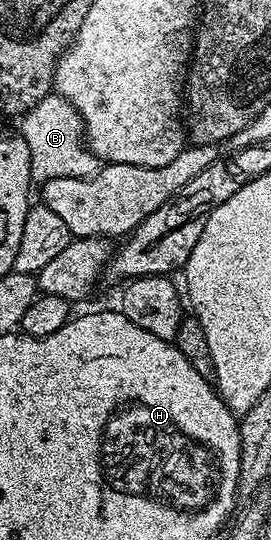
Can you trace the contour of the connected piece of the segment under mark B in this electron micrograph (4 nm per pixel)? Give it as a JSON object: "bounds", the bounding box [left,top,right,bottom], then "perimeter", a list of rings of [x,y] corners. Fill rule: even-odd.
{"bounds":[18,92,102,183],"perimeter":[[[55,92],[48,94],[23,115],[21,122],[18,130],[24,135],[26,148],[30,148],[30,168],[37,183],[52,178],[90,178],[100,169],[102,163],[93,156],[84,137],[84,121],[68,99]]]}

